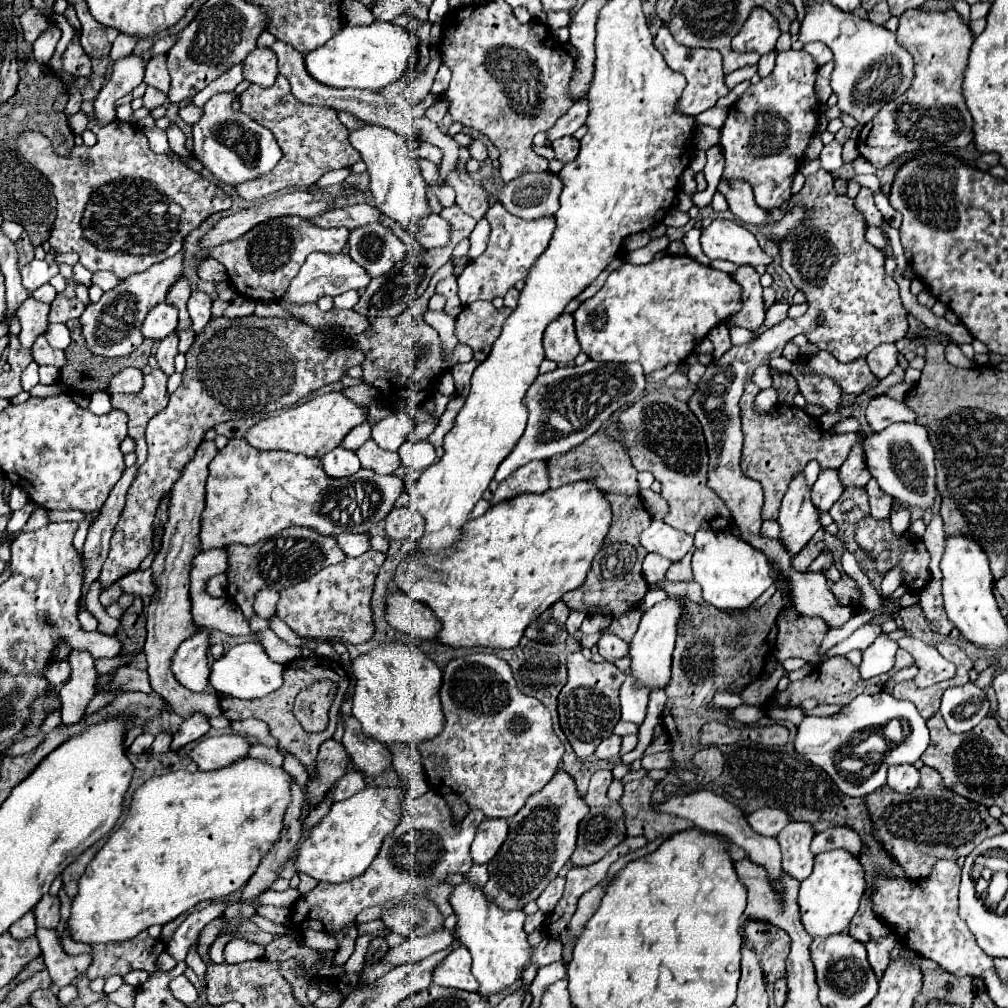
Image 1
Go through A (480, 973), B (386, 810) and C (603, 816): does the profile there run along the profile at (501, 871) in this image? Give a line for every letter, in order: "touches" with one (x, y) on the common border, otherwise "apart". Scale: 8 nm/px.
A: touches (497, 903)
B: apart
C: touches (577, 828)

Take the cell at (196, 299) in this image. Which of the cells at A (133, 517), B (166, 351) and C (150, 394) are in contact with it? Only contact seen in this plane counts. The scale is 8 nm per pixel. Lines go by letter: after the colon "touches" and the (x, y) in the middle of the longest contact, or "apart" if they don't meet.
A: touches (204, 326)
B: apart
C: apart

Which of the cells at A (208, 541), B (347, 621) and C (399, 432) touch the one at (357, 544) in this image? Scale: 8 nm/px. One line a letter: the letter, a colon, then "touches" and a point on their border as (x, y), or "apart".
A: touches (350, 533)
B: touches (360, 554)
C: apart

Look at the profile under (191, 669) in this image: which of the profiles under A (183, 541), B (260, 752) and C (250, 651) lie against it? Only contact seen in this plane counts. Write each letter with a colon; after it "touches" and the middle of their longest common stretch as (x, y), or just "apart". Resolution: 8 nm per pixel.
A: touches (172, 672)
B: apart
C: touches (208, 678)

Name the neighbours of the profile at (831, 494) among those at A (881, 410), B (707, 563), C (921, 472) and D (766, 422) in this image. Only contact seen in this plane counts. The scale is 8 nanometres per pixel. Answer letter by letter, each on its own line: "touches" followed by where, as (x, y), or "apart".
A: apart
B: apart
C: apart
D: touches (830, 470)

